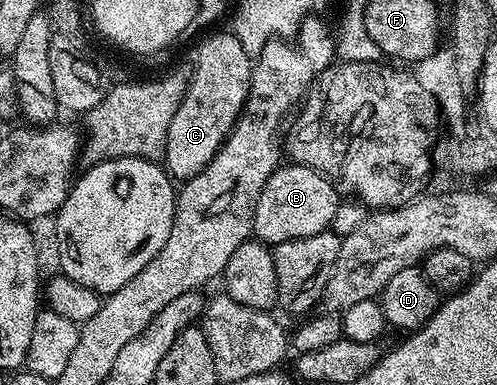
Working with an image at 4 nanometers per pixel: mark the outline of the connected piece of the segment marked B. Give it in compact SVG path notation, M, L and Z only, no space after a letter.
M282 164L267 180L253 213L252 237L270 247L283 244L287 240L303 240L333 225L335 208L339 201L339 191L328 178L306 166Z

